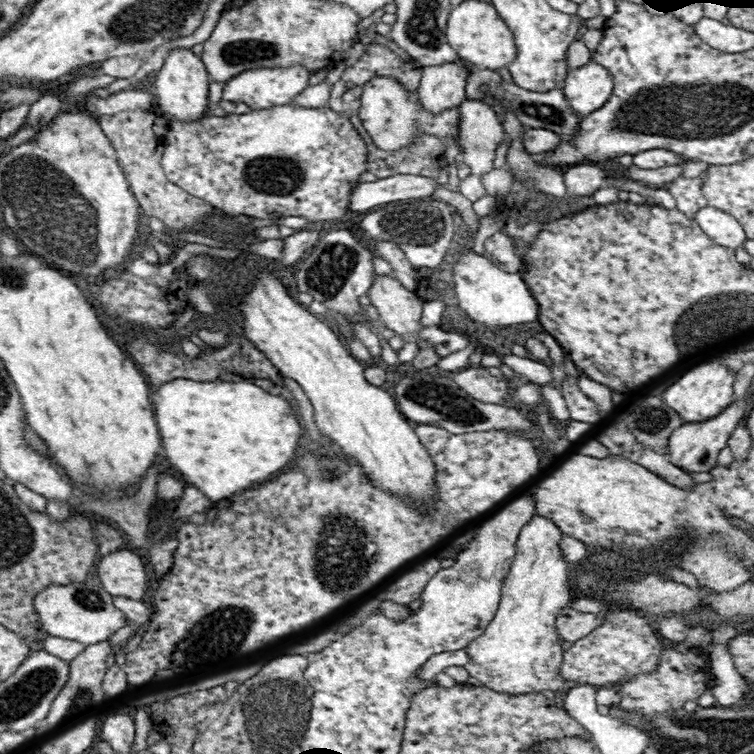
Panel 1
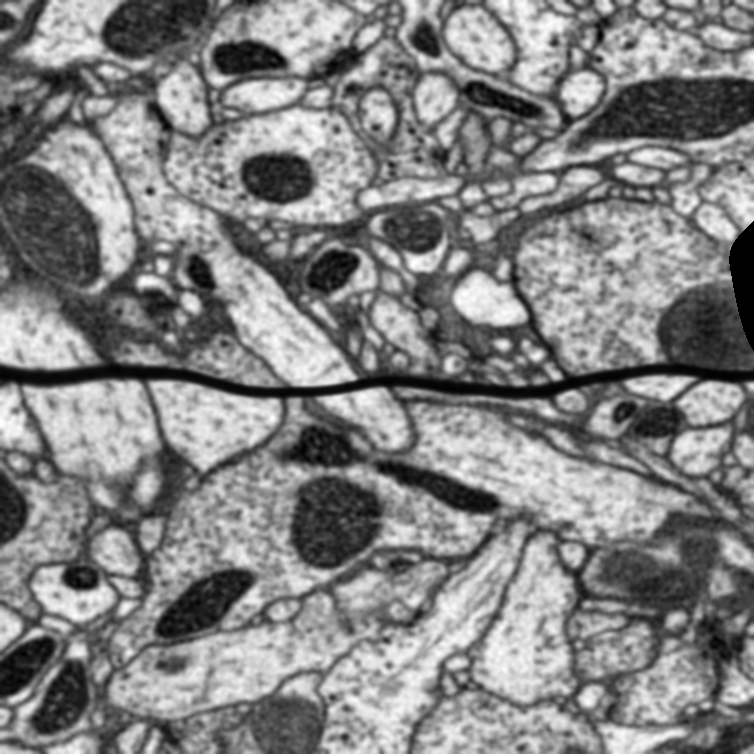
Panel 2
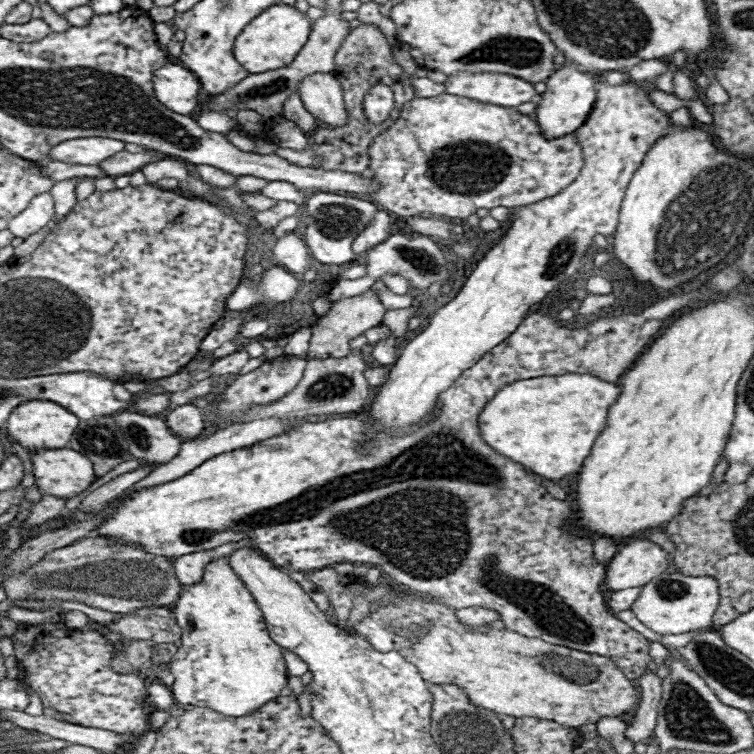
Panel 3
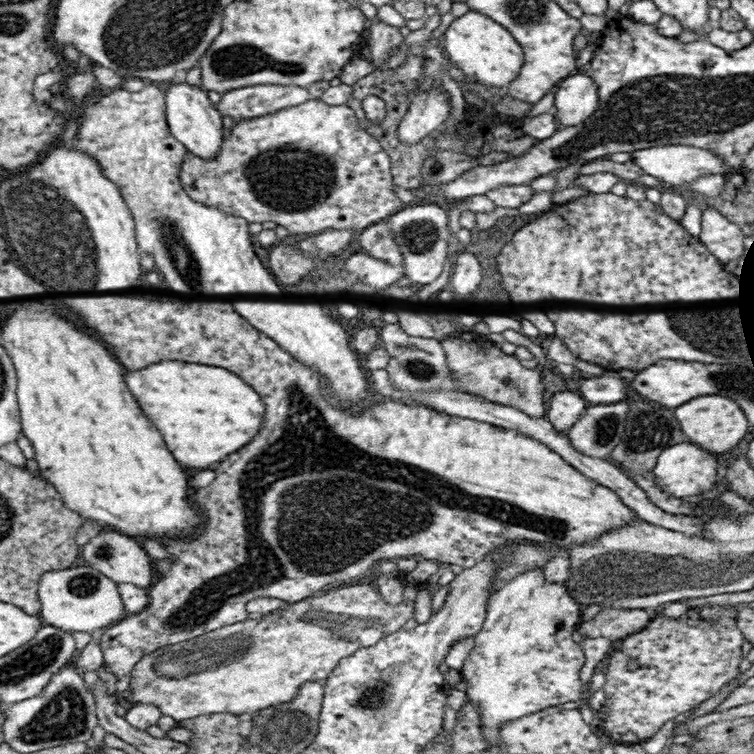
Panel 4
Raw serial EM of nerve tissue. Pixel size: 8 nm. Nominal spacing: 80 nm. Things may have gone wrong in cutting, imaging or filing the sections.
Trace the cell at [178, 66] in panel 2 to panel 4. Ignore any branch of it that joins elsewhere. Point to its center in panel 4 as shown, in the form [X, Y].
[195, 123]

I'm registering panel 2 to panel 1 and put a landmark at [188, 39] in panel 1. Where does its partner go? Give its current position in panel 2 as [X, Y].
[186, 42]

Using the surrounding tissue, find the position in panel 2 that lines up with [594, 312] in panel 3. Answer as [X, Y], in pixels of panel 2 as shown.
[159, 328]

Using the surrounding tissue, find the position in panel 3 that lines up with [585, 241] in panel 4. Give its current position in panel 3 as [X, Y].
[169, 225]

